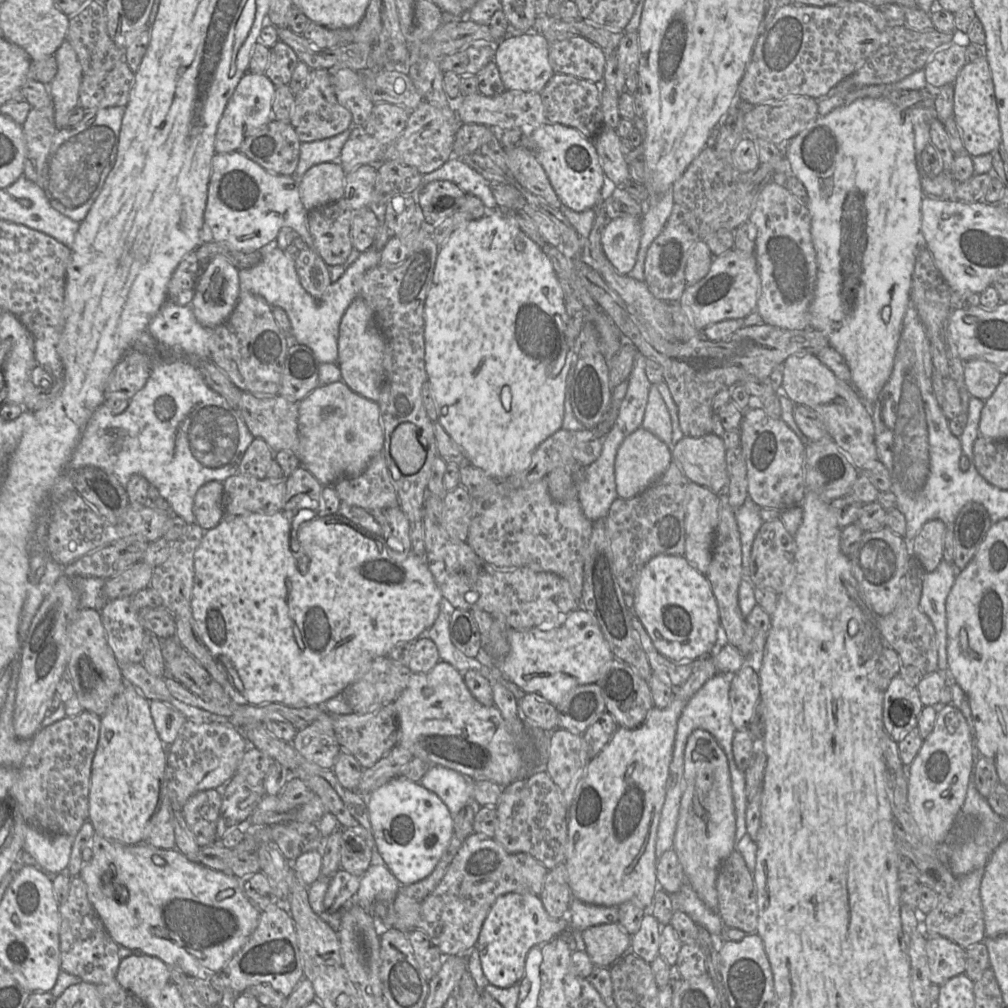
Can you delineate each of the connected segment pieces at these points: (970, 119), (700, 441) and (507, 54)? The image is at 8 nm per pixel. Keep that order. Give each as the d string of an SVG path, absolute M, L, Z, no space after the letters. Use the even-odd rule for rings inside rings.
M986 57L966 63L953 82L954 120L960 131L965 153L971 157L990 154L1001 146L1002 135L994 84Z
M715 433L700 437L684 436L671 449L676 462L692 482L719 494L729 482L726 466L726 447Z
M510 31L497 43L494 62L506 90L541 93L554 74L548 59L548 40L540 33L530 35Z

